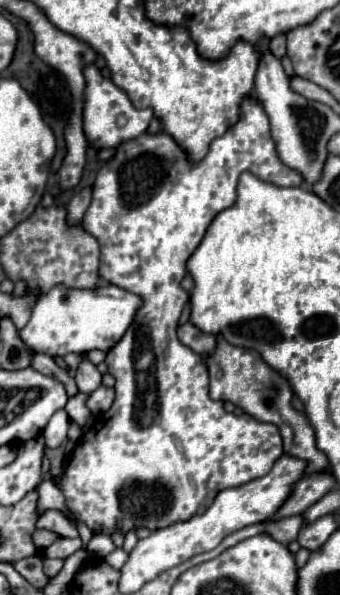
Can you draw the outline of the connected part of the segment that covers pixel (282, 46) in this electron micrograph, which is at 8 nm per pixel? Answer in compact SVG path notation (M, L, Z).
M278 34L270 40L270 50L276 58L282 58L286 54L286 34Z

